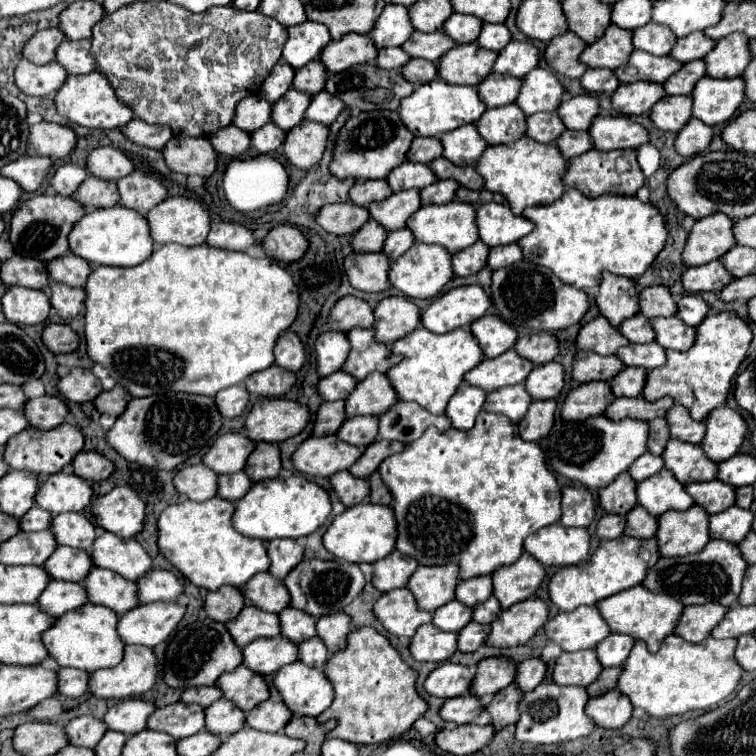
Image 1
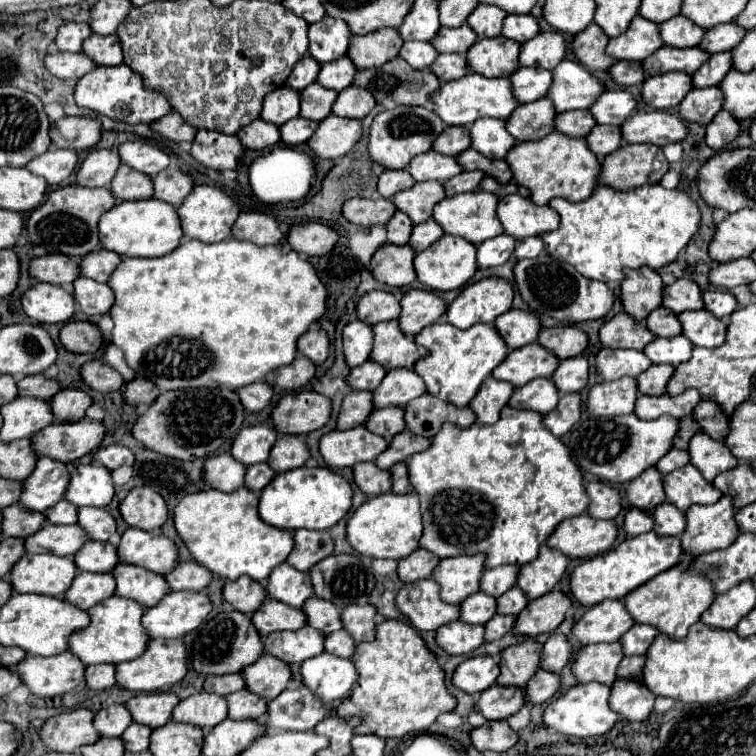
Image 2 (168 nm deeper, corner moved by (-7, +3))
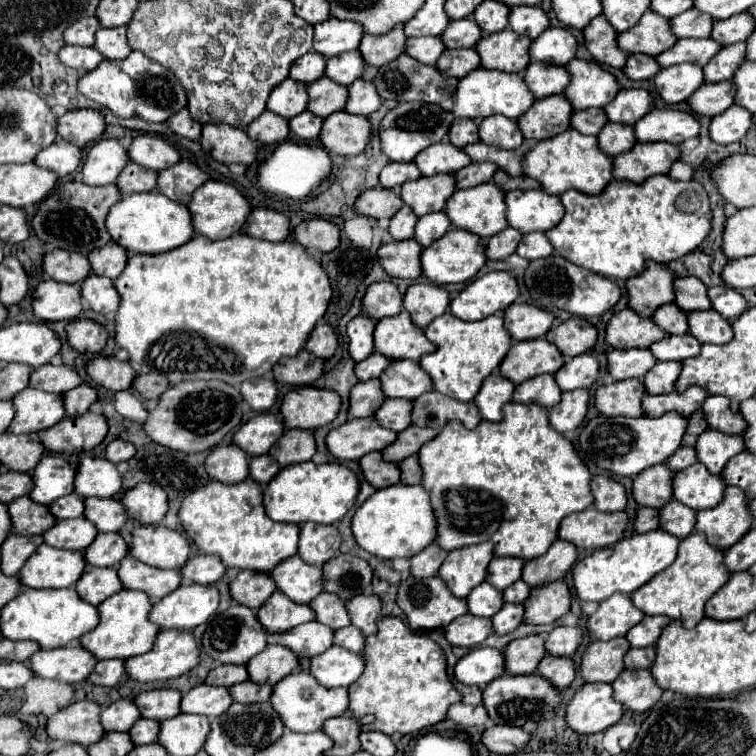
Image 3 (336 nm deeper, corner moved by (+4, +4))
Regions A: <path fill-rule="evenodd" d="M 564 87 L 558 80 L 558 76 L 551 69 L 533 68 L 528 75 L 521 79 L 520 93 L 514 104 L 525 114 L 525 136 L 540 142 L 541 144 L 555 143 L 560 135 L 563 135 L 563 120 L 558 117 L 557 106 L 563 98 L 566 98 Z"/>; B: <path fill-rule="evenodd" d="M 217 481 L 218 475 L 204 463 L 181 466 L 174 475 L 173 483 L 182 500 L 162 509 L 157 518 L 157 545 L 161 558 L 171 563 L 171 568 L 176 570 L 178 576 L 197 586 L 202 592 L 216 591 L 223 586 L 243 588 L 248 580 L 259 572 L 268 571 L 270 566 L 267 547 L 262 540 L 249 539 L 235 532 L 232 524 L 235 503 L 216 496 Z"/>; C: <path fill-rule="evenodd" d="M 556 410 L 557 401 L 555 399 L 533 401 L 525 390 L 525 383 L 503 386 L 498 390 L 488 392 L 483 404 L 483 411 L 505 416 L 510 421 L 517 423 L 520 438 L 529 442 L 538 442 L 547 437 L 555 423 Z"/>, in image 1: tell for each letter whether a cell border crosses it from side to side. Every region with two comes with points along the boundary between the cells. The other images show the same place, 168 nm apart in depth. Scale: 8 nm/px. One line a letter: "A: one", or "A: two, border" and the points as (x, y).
A: two, border (556, 111), (540, 111), (526, 117)
B: two, border (215, 496), (204, 501), (182, 499)
C: two, border (532, 400), (525, 412), (517, 423)

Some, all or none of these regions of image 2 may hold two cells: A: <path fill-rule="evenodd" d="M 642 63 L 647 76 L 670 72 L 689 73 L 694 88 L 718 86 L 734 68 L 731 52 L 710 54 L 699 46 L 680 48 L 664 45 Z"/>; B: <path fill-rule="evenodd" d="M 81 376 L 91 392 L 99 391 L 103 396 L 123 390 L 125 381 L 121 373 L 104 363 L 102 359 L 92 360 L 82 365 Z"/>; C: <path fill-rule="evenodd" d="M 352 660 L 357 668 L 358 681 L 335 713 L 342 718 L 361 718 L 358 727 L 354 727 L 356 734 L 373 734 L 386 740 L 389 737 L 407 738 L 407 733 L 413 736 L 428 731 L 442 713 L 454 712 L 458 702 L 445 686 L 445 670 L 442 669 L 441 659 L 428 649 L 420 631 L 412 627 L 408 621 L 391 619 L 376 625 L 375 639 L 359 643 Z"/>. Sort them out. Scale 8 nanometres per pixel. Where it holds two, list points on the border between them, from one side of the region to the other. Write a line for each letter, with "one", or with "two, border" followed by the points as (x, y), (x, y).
A: two, border (710, 54), (701, 65), (692, 75)
B: one
C: one

